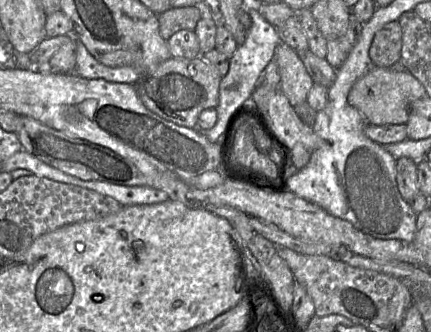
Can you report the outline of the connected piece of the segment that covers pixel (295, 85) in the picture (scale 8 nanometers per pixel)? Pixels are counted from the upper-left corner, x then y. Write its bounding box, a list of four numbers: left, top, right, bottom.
[275,43,314,107]

